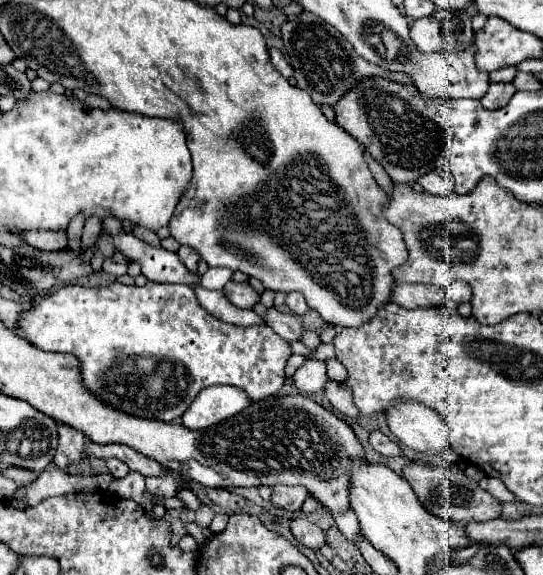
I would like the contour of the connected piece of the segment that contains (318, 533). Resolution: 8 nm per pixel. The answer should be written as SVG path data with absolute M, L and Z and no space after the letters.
M289 519L289 527L291 527L291 533L295 535L295 539L299 539L305 547L309 549L321 549L325 545L325 535L323 531L309 523L307 519Z

